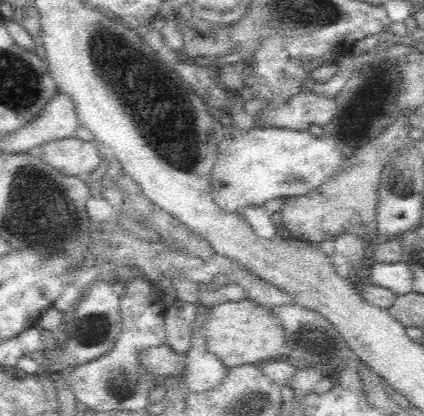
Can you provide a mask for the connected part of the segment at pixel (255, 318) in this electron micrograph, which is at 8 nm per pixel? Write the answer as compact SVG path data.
M248 298L214 306L206 318L204 334L208 352L212 352L218 364L226 366L228 370L242 364L258 366L268 360L280 360L286 352L286 330L280 318L274 318L270 308L262 308Z

